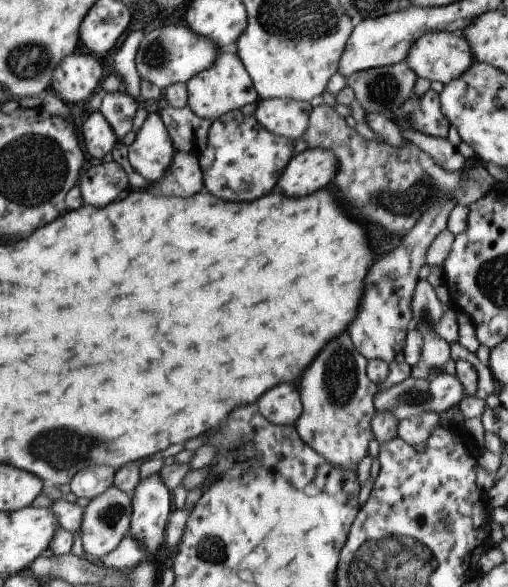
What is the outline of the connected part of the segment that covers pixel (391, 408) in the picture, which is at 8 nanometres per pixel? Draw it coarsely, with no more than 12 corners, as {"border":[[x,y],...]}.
{"border":[[456,375],[410,377],[372,398],[375,412],[402,422],[440,414],[466,390]]}

